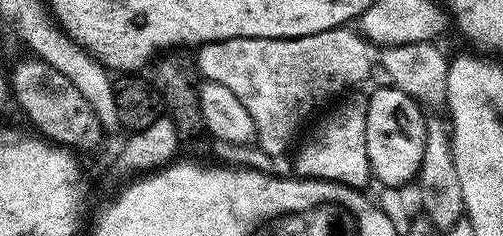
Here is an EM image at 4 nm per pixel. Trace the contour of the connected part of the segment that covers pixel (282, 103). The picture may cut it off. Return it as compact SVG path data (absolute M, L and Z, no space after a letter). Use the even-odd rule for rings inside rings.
M344 25L309 37L241 37L204 43L193 62L206 82L223 85L241 101L255 126L254 142L259 143L260 149L267 155L283 155L287 146L296 142L295 134L311 111L317 110L322 103L330 104L344 94L342 91L346 87L357 86L370 73L371 63L373 67L373 51L371 55L370 50L366 39Z

